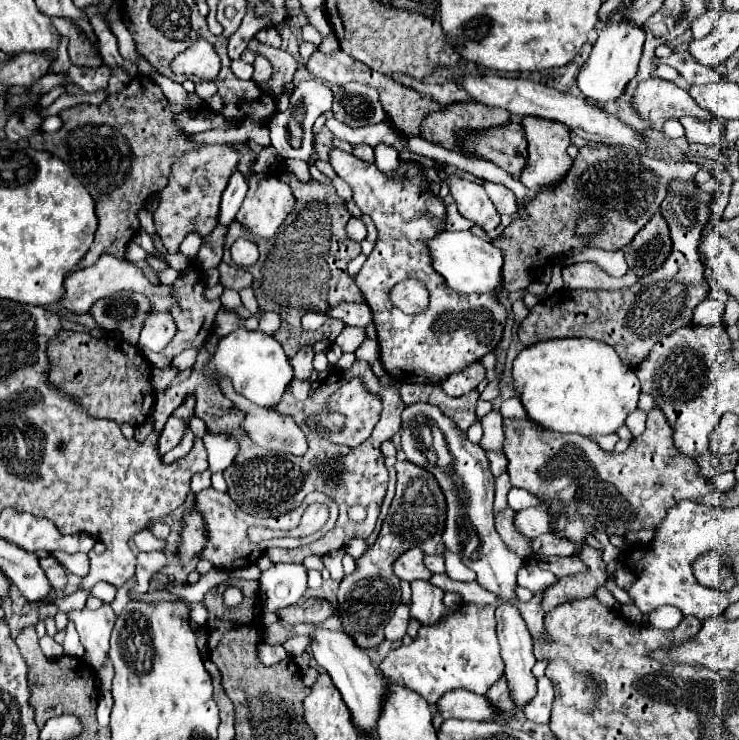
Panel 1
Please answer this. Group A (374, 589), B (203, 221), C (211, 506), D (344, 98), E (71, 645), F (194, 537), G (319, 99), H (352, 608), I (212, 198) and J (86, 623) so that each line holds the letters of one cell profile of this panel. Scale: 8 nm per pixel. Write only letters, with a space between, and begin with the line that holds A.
A H
B I
C
D
E
F
G
J

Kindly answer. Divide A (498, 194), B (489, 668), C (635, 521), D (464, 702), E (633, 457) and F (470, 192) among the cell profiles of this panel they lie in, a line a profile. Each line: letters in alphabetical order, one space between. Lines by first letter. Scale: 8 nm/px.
A
B
C E
D
F

